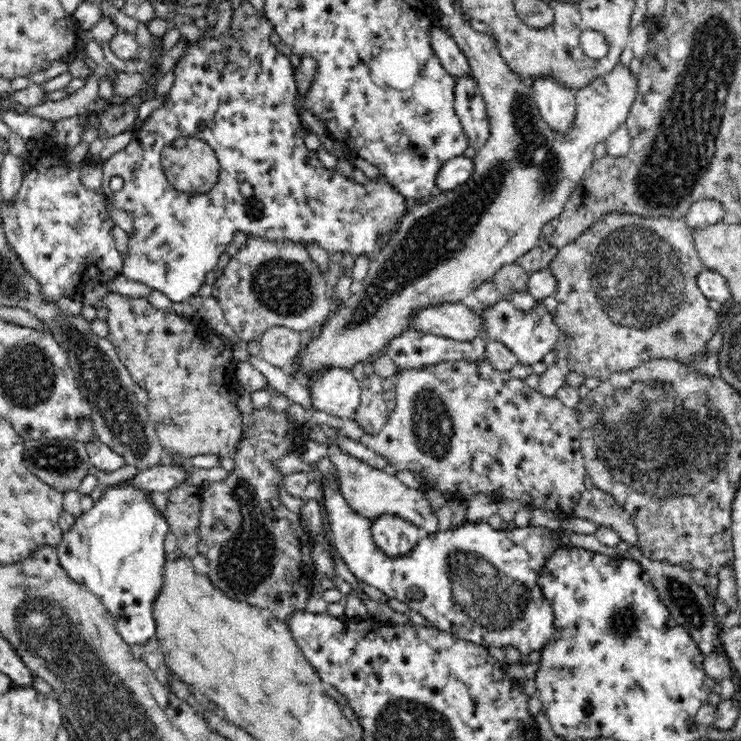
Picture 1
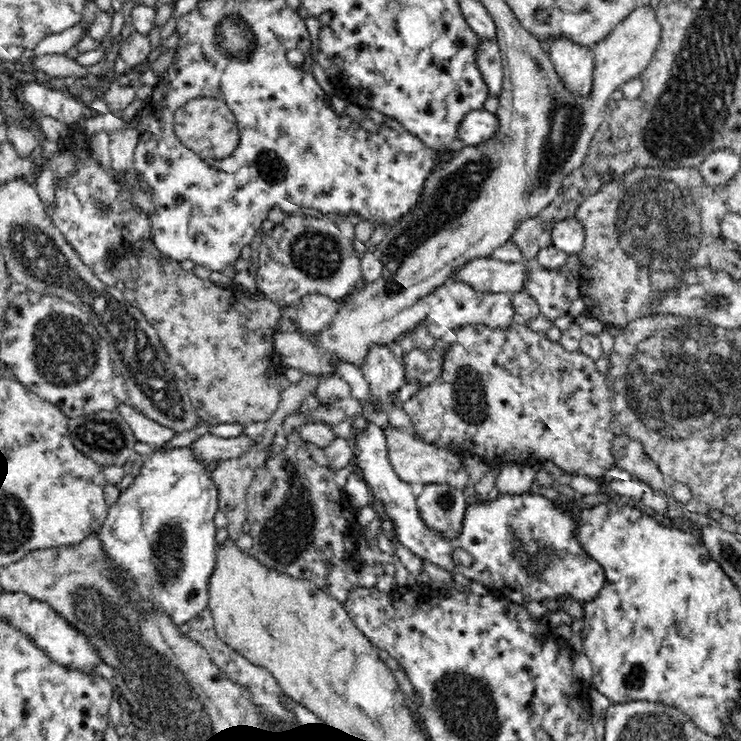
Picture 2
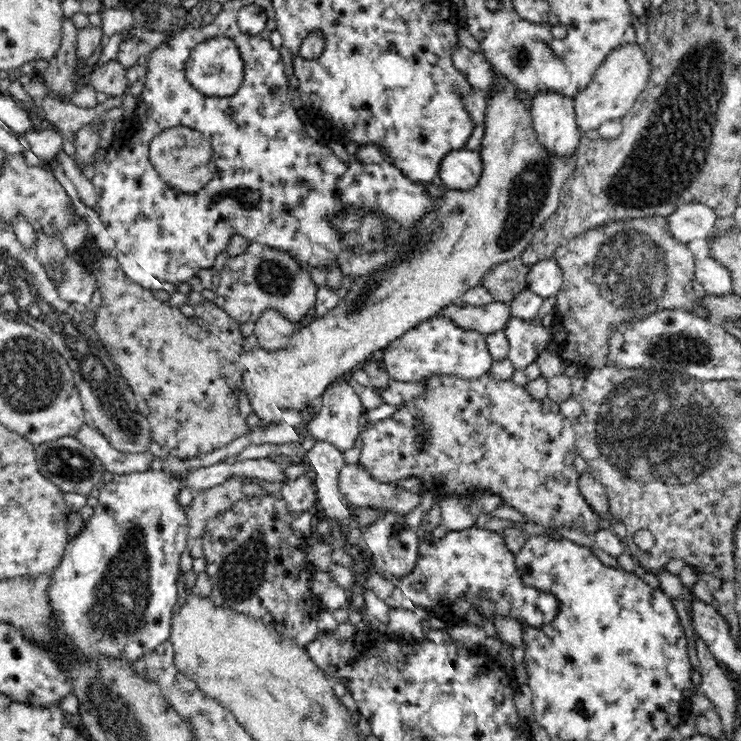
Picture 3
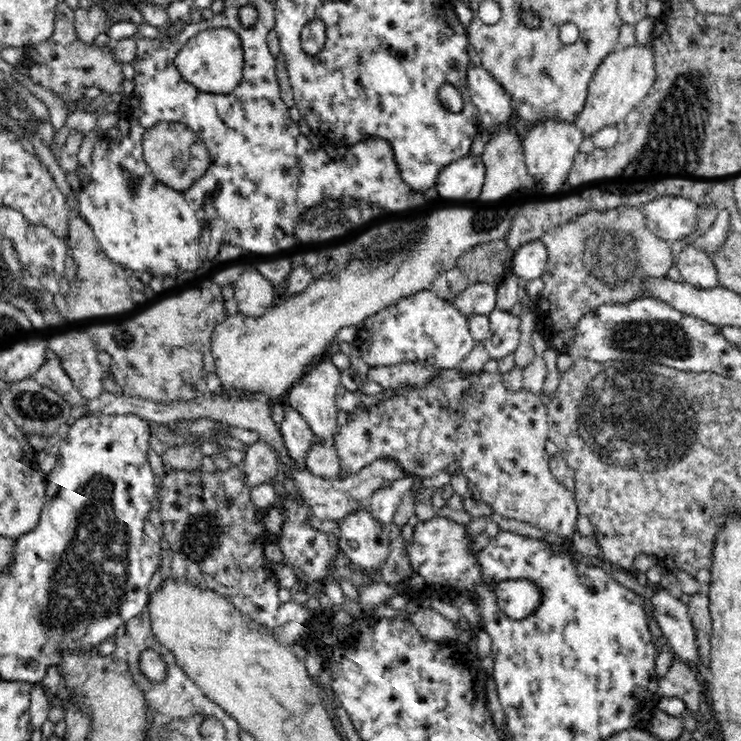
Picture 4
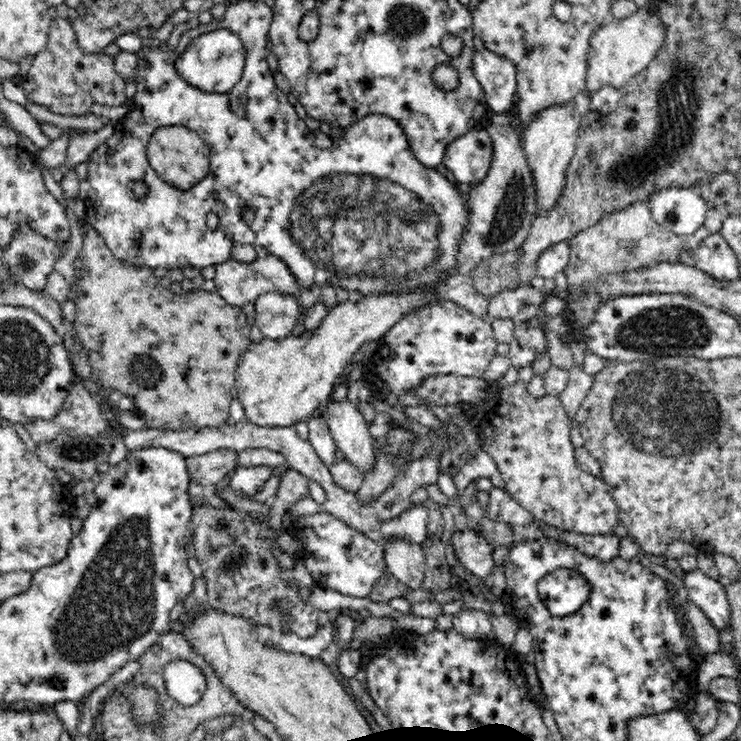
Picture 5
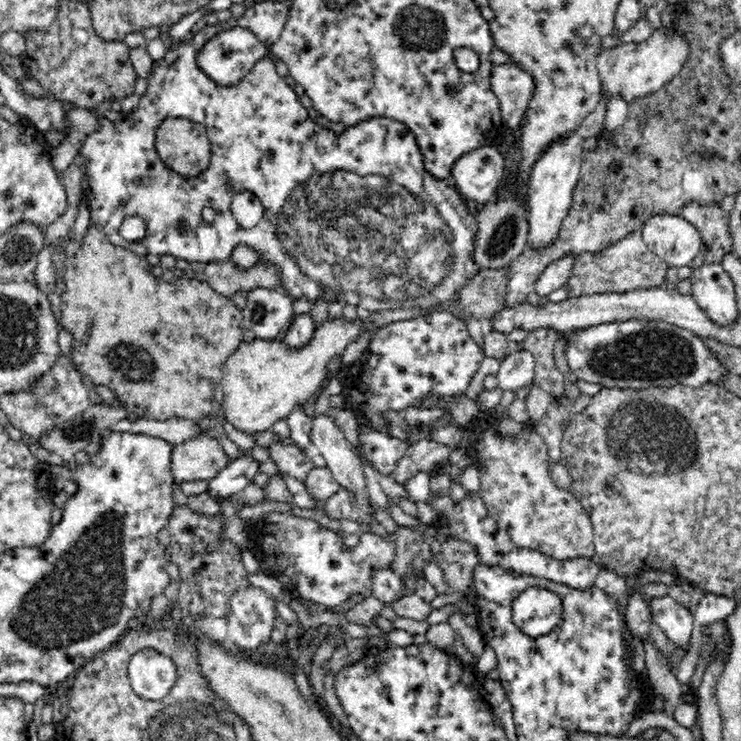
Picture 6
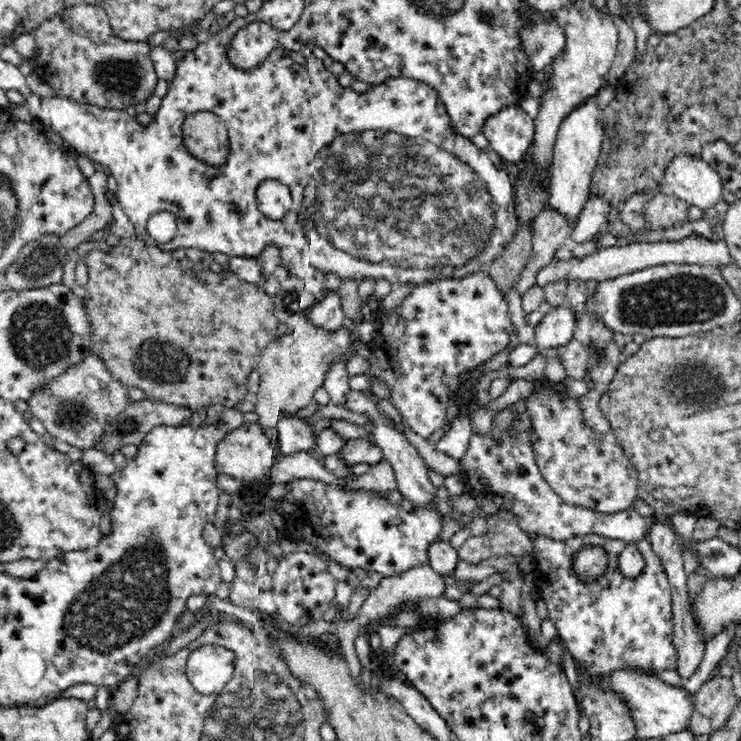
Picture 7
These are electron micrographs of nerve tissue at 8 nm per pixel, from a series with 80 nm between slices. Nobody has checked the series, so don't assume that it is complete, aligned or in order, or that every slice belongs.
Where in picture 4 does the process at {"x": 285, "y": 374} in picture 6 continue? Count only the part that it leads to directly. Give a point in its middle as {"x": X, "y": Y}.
{"x": 261, "y": 356}

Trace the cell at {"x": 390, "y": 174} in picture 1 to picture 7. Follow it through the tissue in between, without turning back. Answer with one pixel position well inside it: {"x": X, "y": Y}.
{"x": 419, "y": 12}

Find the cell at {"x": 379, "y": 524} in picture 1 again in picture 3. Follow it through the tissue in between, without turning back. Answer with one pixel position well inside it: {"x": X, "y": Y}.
{"x": 391, "y": 547}

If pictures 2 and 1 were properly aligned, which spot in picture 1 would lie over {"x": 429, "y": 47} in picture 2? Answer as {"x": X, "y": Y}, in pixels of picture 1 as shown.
{"x": 414, "y": 92}

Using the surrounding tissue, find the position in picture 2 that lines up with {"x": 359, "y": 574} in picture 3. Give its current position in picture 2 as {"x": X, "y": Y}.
{"x": 400, "y": 535}

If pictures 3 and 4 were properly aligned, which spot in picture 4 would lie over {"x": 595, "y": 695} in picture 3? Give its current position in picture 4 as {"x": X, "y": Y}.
{"x": 563, "y": 691}

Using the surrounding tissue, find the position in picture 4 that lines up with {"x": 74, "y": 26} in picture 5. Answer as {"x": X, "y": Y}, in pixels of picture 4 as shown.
{"x": 79, "y": 11}

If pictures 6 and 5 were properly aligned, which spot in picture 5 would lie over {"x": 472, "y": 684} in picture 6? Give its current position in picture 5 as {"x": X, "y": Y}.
{"x": 506, "y": 669}

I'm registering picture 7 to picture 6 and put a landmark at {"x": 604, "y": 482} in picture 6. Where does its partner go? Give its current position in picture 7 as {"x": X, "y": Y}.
{"x": 648, "y": 430}

